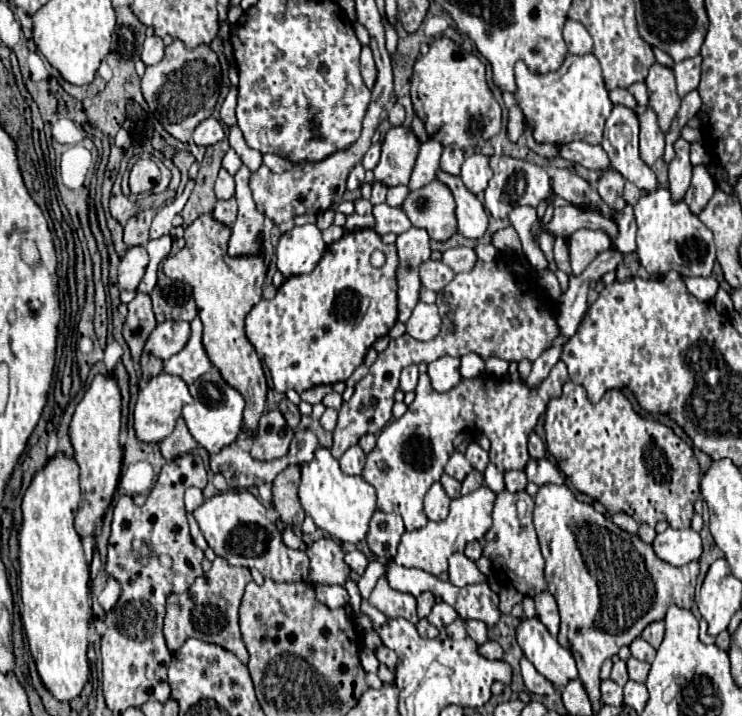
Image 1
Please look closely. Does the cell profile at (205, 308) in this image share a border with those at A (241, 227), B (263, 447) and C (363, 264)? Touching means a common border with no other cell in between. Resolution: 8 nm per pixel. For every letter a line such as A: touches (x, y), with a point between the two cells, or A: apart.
A: touches (239, 256)
B: touches (257, 427)
C: touches (246, 334)

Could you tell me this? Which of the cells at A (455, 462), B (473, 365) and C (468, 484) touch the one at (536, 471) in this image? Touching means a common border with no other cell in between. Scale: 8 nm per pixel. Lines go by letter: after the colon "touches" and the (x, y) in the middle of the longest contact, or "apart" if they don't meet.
A: apart
B: apart
C: apart

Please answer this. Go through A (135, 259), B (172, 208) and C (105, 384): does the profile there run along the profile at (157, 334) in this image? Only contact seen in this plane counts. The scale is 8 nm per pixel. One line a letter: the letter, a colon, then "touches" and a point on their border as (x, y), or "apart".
A: apart
B: apart
C: apart

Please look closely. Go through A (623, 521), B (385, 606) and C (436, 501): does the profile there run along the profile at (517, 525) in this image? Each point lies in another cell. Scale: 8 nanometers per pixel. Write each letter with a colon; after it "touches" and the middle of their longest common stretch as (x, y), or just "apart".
A: apart
B: apart
C: apart

